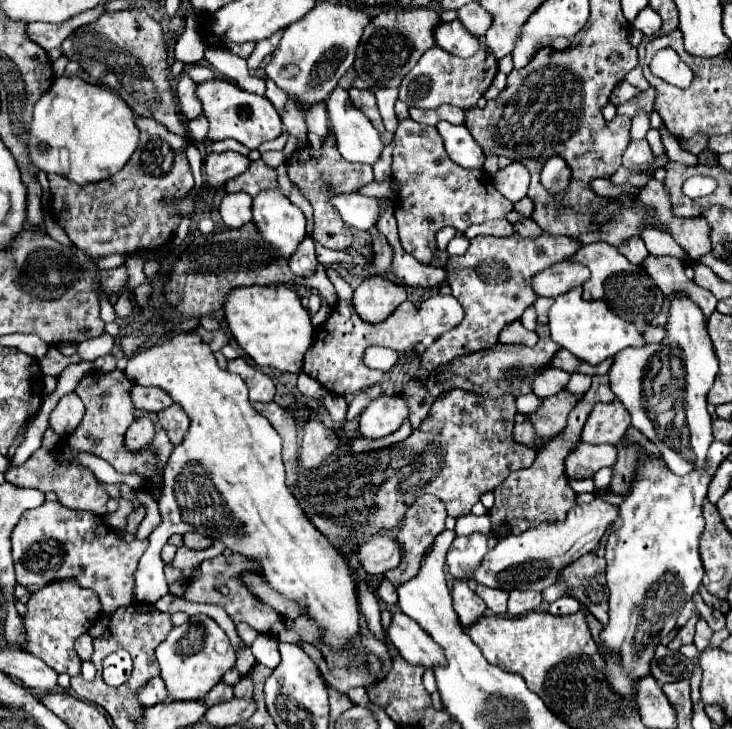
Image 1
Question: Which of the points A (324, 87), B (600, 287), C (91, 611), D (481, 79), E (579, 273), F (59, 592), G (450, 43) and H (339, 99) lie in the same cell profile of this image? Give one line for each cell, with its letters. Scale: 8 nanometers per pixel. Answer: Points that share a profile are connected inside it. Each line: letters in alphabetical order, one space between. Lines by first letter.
A
B
C F
D
E
G
H

